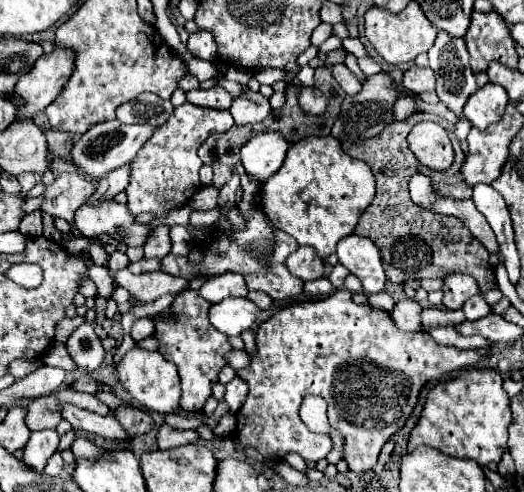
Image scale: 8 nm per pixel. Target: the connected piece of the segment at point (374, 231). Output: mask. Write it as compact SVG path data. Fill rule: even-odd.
M416 112L408 120L386 126L380 132L380 136L376 136L376 138L362 140L360 144L344 142L342 148L348 156L364 160L376 176L376 196L374 196L372 204L362 212L358 226L362 226L362 234L368 236L378 246L378 250L382 254L382 264L384 264L384 270L386 270L386 276L390 282L402 284L410 278L424 280L424 278L442 278L450 272L466 272L478 280L482 294L488 288L492 288L492 276L490 276L490 268L488 268L490 252L470 234L470 230L462 224L462 220L458 220L456 216L442 216L442 214L422 210L420 206L416 206L412 202L410 192L408 192L408 180L416 172L424 172L434 180L434 186L442 192L442 196L452 196L458 200L472 198L472 186L468 186L460 174L464 154L460 150L458 138L454 134L454 126L450 122L446 122L444 118L434 116L434 114ZM422 120L440 122L440 126L444 126L444 130L448 132L448 136L452 140L454 162L444 172L428 170L426 166L422 166L416 160L416 156L408 148L408 142L406 142L408 132L414 128L414 124L418 124Z

